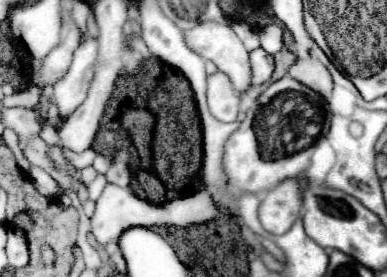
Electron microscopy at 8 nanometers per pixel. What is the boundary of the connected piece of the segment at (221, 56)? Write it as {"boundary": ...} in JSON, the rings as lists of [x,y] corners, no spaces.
{"boundary":[[[200,23],[198,27],[184,31],[184,37],[190,49],[210,59],[232,79],[236,91],[246,93],[250,89],[252,73],[248,51],[232,27],[220,23]]]}

